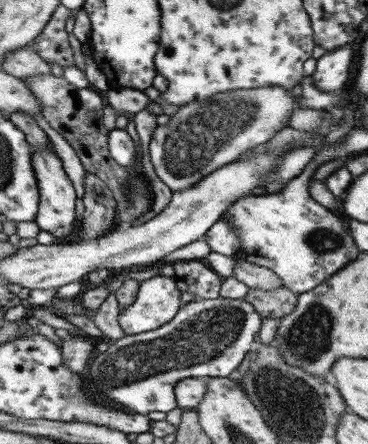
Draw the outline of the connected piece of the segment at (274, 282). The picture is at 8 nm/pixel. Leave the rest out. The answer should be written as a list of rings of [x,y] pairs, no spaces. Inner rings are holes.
[[[240,255],[234,256],[233,276],[249,289],[274,290],[283,286],[283,282],[267,268],[246,262]]]

